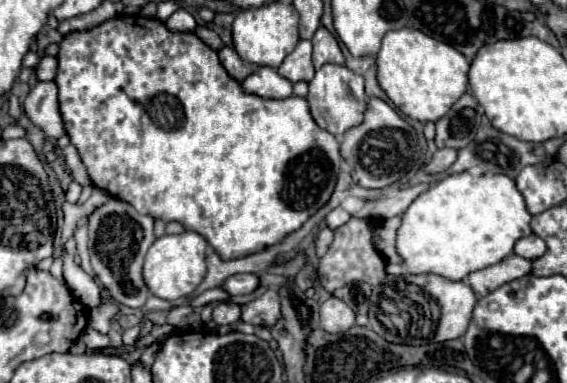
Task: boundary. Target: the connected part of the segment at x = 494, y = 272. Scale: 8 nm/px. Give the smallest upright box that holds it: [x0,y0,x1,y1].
[466,254,532,296]

